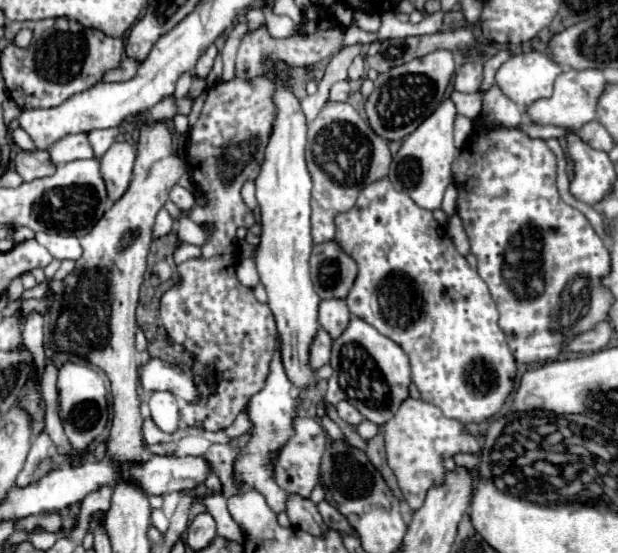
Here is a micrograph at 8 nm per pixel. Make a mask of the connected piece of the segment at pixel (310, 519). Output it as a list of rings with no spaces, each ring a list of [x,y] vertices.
[[[288,495],[286,513],[288,513],[292,525],[304,529],[306,533],[310,533],[314,537],[322,537],[328,531],[326,523],[322,521],[322,515],[318,513],[316,505],[310,499]]]

